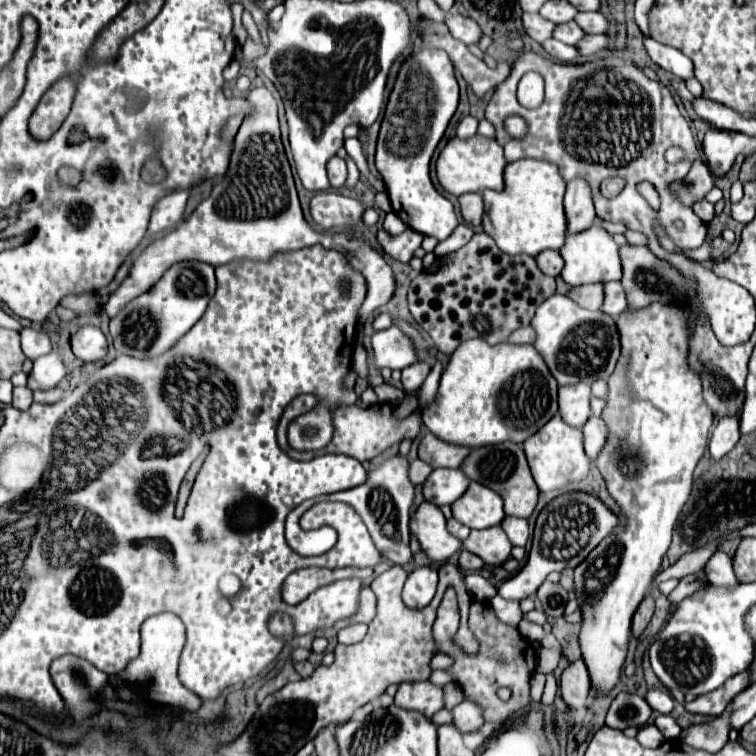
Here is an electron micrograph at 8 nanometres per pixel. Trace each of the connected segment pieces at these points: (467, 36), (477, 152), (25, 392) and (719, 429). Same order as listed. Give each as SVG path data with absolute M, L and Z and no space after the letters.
M446 15L444 19L450 35L466 45L470 43L478 43L478 39L482 37L482 31L478 27L478 23L474 23L474 19L470 17L462 17L462 15Z
M474 135L470 139L450 139L448 145L442 149L438 161L436 161L436 175L440 185L452 193L452 195L464 195L464 193L482 193L484 189L502 191L504 189L504 151L496 143L496 139Z
M14 387L14 401L12 405L20 411L28 409L32 405L32 391L28 387Z
M720 419L714 433L712 433L710 445L708 445L712 461L718 461L724 455L728 455L734 449L734 445L738 443L738 439L740 439L738 419Z

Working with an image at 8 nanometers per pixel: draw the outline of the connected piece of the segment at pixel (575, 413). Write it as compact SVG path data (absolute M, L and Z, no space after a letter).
M576 383L574 387L560 387L558 391L560 417L570 427L582 429L582 425L590 419L590 385Z

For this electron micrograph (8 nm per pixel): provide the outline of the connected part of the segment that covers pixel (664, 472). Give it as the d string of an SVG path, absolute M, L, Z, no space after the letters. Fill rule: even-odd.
M654 303L642 311L626 311L618 319L618 331L622 333L622 355L616 371L608 379L610 393L602 413L602 419L608 425L608 443L596 465L606 481L610 497L626 517L626 525L622 533L616 533L616 541L602 541L574 571L574 591L584 615L580 647L596 693L612 689L618 681L626 659L632 615L648 593L650 583L662 565L662 557L670 547L674 523L690 497L692 473L706 451L708 429L714 423L714 415L702 399L700 379L688 369L686 363L686 331L690 319L690 311L678 311L678 307L666 307L660 303Z

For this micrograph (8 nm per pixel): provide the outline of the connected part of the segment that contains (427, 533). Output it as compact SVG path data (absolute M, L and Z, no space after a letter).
M424 501L416 509L416 515L410 527L412 527L412 533L418 537L422 551L434 563L446 563L452 555L462 551L462 541L450 535L450 531L446 529L446 517L442 515L442 511L428 501Z

